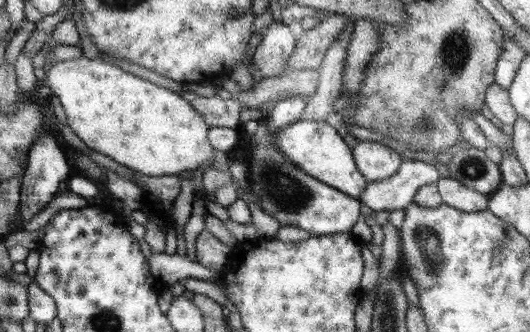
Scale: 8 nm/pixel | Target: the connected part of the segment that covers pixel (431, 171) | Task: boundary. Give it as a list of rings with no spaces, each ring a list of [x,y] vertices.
[[[404,158],[400,169],[391,178],[369,182],[359,200],[374,212],[393,211],[405,208],[414,199],[420,186],[436,183],[441,178],[437,166],[421,160]]]

